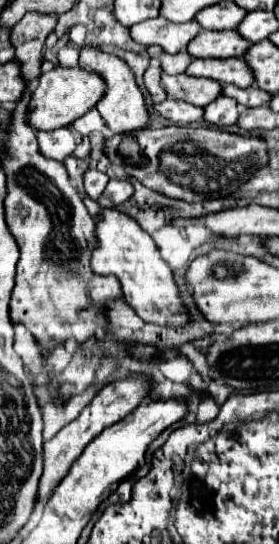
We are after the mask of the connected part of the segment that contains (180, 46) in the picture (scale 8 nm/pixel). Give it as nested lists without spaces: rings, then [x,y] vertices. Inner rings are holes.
[[[162,16],[144,20],[140,24],[134,24],[130,28],[130,34],[136,42],[144,46],[162,46],[168,54],[176,54],[186,50],[188,42],[202,30],[202,26],[196,20],[184,22],[184,24],[174,24]]]

